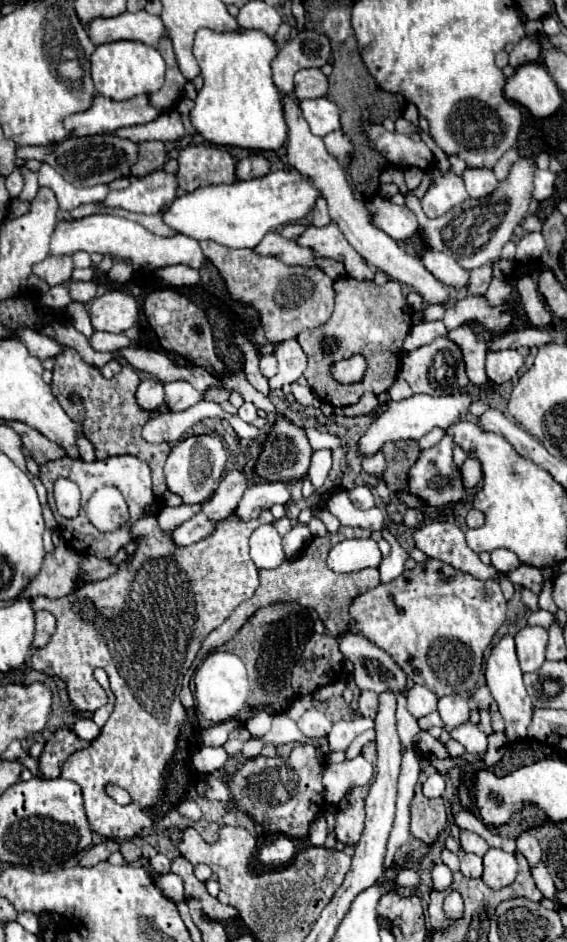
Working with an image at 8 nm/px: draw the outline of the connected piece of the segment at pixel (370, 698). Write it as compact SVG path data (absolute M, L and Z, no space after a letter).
M363 690L357 698L357 712L365 718L373 718L375 716L375 708L377 708L377 694L375 692L367 692Z

